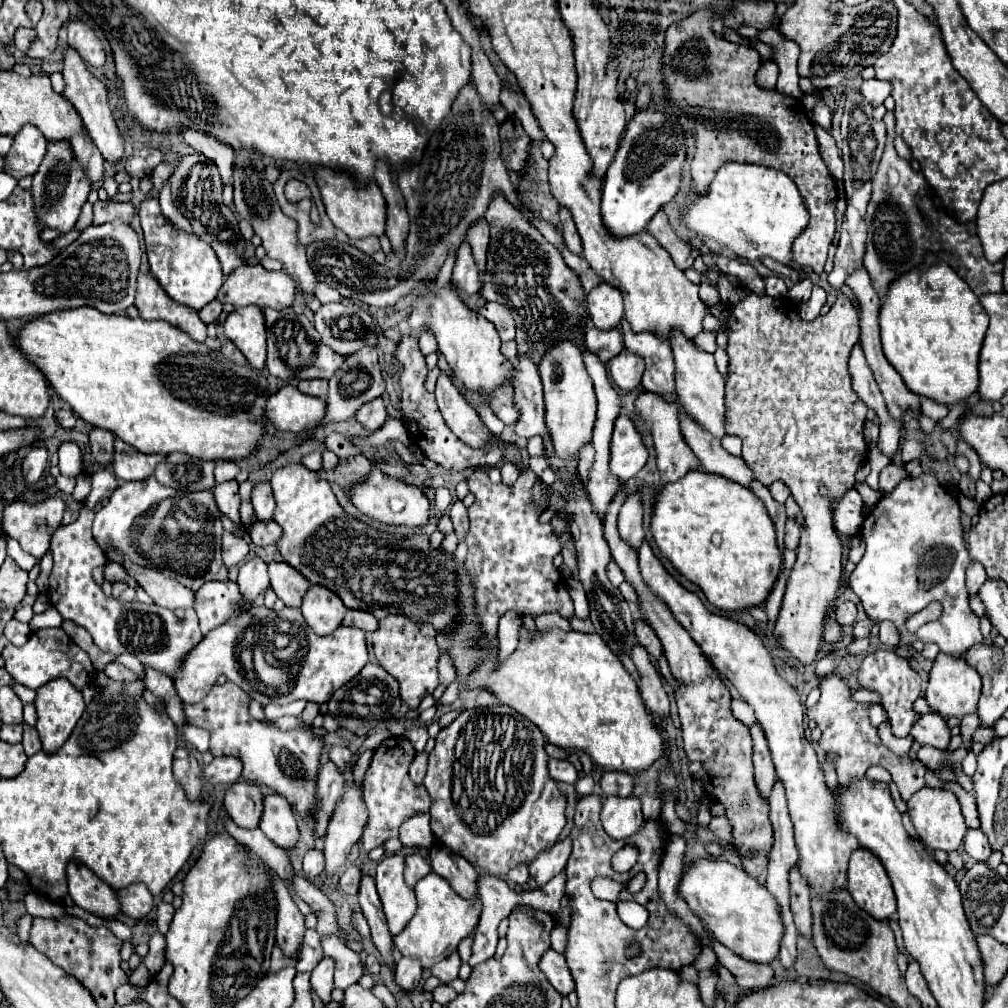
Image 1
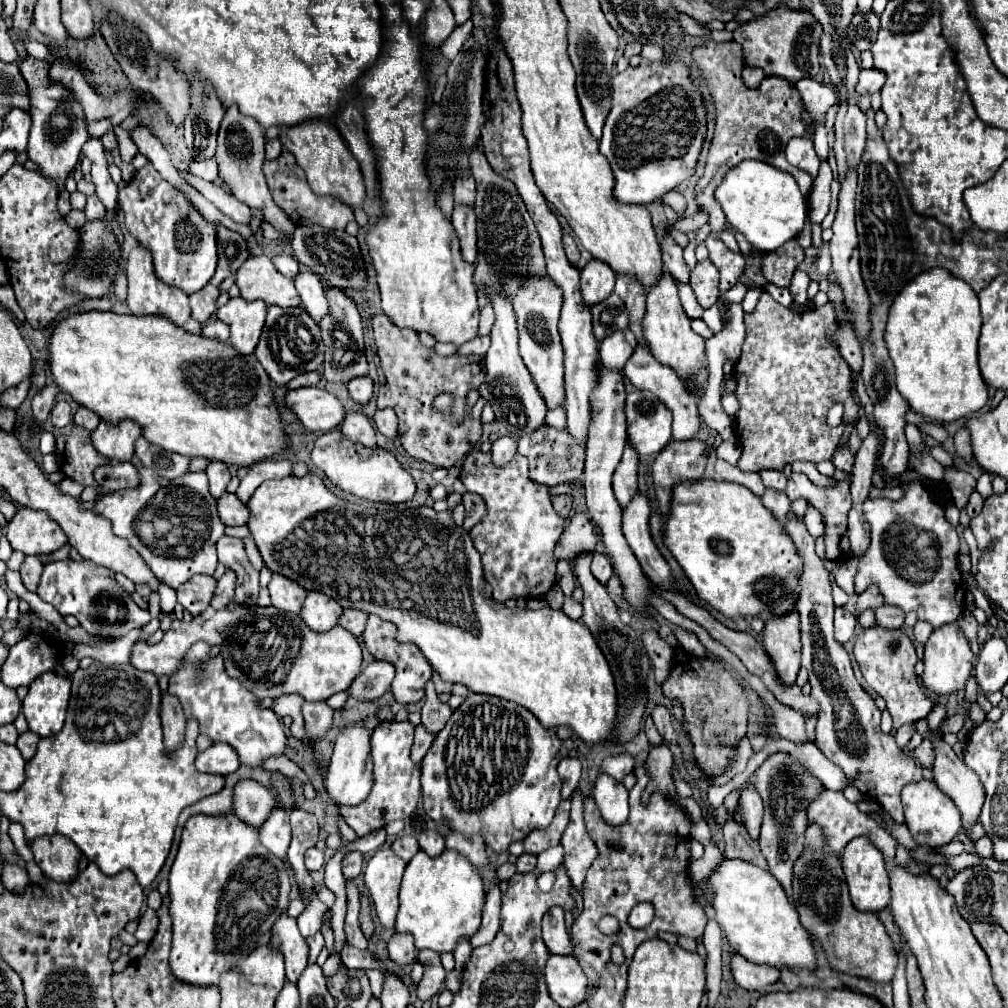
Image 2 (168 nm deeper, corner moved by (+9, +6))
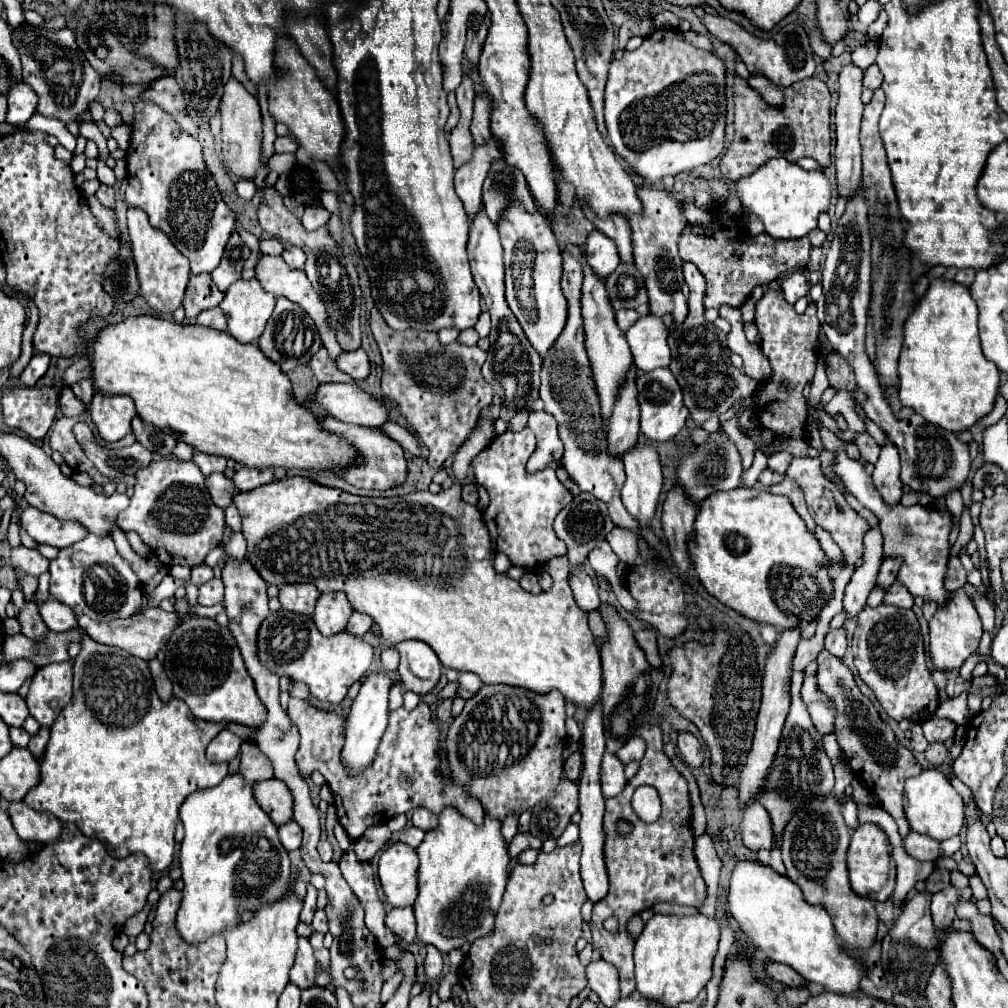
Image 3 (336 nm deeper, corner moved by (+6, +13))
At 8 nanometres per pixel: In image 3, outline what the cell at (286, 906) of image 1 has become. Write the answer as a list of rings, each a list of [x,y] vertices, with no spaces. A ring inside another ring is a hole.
[[[300,937],[296,959],[290,969],[290,981],[300,989],[308,989],[308,987],[318,985],[316,975],[318,975],[318,961],[312,953],[312,945],[306,937]]]

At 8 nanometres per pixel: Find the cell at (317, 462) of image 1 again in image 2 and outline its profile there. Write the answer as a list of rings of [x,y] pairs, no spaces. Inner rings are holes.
[[[281,458],[281,460],[263,460],[263,462],[257,462],[249,468],[247,476],[241,480],[239,488],[237,488],[237,498],[247,504],[249,498],[253,496],[253,492],[261,486],[261,482],[265,480],[271,480],[271,478],[285,478],[291,474],[291,468],[293,468],[293,462],[295,460],[289,460],[289,458]]]

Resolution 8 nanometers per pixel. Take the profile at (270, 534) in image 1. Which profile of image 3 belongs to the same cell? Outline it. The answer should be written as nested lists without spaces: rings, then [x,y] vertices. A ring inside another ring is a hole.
[[[216,473],[216,475],[208,475],[206,477],[206,487],[208,487],[208,493],[212,497],[212,501],[218,505],[218,507],[228,507],[234,499],[234,495],[238,493],[236,485],[232,483],[232,479],[224,477],[222,473]]]

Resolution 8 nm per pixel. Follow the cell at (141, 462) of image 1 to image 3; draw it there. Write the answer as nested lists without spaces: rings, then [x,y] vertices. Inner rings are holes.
[[[96,391],[88,409],[100,437],[106,443],[118,441],[124,435],[132,433],[130,421],[136,415],[136,407],[128,395],[106,395],[102,391]]]

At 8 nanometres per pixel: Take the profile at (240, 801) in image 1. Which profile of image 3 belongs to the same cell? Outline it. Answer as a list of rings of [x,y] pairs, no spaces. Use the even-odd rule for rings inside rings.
[[[280,779],[258,781],[254,785],[254,797],[258,805],[270,815],[274,825],[284,825],[292,819],[292,793]]]

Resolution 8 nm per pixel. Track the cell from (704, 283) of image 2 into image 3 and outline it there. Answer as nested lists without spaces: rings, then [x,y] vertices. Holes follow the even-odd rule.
[[[712,177],[708,185],[710,185],[710,195],[714,197],[718,207],[712,209],[708,223],[688,223],[678,243],[682,261],[694,263],[706,279],[706,297],[704,297],[706,309],[710,307],[718,309],[722,305],[736,309],[750,297],[756,285],[768,285],[780,273],[806,267],[812,249],[808,237],[792,241],[772,239],[768,233],[748,237],[746,229],[740,225],[742,221],[738,217],[730,217],[728,211],[724,209],[724,201],[732,191],[728,187],[728,181],[724,177]]]

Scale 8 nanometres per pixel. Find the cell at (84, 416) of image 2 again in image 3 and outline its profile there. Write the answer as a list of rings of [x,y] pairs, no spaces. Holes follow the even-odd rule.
[[[82,379],[80,383],[72,383],[70,389],[74,391],[74,395],[78,399],[82,399],[84,403],[90,403],[90,399],[94,395],[94,381],[92,379]]]

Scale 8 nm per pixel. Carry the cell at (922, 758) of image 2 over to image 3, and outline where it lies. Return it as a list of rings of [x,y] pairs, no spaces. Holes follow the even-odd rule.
[[[930,743],[924,755],[926,755],[926,759],[928,759],[934,767],[938,767],[938,765],[942,765],[944,761],[948,761],[948,747],[946,747],[944,743]]]

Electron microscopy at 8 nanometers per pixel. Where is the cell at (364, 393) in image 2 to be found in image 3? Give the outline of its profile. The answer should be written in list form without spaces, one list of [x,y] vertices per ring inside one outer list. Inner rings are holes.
[[[356,349],[356,351],[342,351],[336,357],[336,365],[340,371],[344,371],[346,375],[350,375],[354,381],[364,381],[370,373],[370,363],[368,363],[368,355],[364,353],[364,349]]]

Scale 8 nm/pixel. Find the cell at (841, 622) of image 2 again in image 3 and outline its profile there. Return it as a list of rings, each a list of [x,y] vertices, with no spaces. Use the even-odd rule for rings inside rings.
[[[844,627],[828,631],[828,635],[824,639],[824,649],[828,653],[836,655],[838,659],[844,657],[844,653],[846,653],[846,631],[844,631]]]

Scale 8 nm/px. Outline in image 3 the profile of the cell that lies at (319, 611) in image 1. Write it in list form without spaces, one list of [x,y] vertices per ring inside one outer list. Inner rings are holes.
[[[324,593],[320,595],[314,611],[314,623],[318,631],[326,637],[342,633],[346,629],[348,617],[352,615],[352,607],[344,593]]]

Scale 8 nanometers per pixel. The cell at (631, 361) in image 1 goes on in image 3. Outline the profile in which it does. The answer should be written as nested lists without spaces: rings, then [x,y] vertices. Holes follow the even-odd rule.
[[[624,309],[624,311],[618,311],[618,313],[616,313],[616,321],[618,321],[618,327],[620,327],[622,331],[628,331],[628,327],[630,327],[636,319],[638,319],[638,315],[636,315],[636,311],[632,311],[632,309]]]

